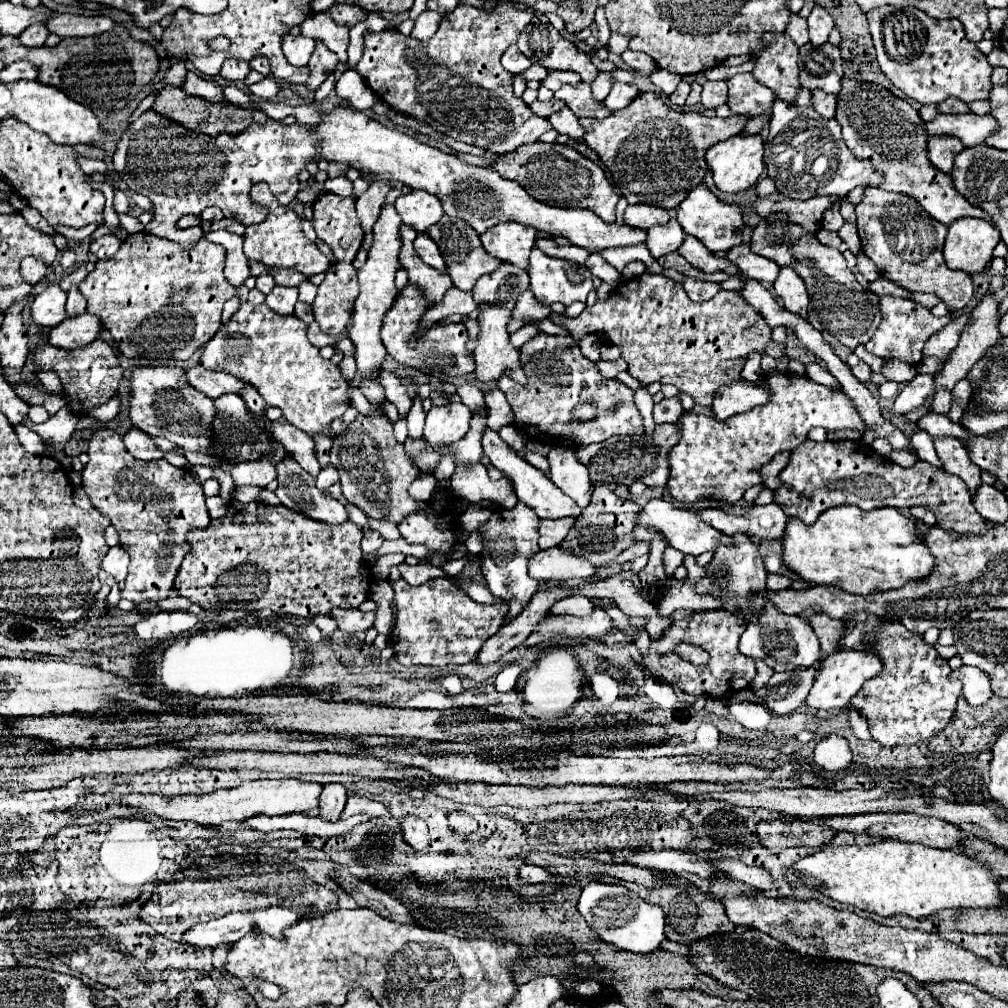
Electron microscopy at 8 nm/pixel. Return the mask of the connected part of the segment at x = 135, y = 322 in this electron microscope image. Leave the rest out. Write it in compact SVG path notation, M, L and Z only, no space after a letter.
M146 232L130 234L110 260L96 262L96 270L80 284L80 292L88 298L88 312L98 316L100 324L112 334L118 350L126 358L174 358L190 360L218 330L222 306L236 290L224 278L226 250L220 244L202 238L194 248L180 250L176 242L156 238Z

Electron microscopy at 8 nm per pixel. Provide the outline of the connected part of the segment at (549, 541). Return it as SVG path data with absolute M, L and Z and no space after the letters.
M572 518L564 520L542 520L540 524L540 548L554 548L568 536L570 528L574 526Z

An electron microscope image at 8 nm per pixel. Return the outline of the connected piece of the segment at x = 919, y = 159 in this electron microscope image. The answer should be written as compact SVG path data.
M844 80L844 88L838 94L836 120L844 130L844 142L848 148L858 154L858 158L870 160L876 170L884 172L884 182L880 188L912 194L920 200L920 206L938 222L950 226L956 218L980 218L988 220L978 206L970 204L954 186L952 178L940 170L936 170L926 158L926 138L924 138L924 122L918 116L918 110L912 108L906 100L894 96L890 90L878 84Z

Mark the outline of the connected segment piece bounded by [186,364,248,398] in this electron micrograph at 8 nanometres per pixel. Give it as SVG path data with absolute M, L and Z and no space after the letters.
M202 364L186 370L186 380L188 380L188 384L192 388L196 388L198 392L202 392L202 394L206 394L210 398L218 398L220 394L226 394L226 392L240 394L242 388L248 386L246 382L240 382L232 374L206 370Z

